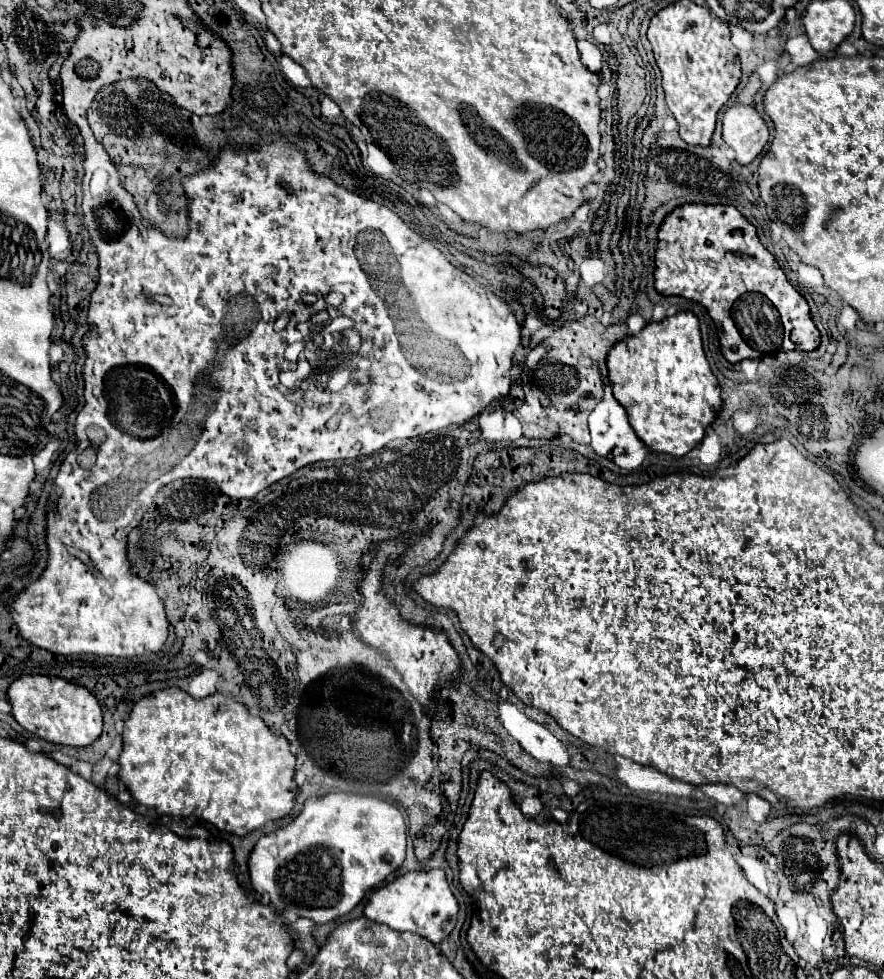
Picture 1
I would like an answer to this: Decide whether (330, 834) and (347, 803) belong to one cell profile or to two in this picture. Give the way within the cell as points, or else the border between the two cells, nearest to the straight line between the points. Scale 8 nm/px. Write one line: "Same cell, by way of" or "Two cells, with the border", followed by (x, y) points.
Same cell, by way of (343, 820)

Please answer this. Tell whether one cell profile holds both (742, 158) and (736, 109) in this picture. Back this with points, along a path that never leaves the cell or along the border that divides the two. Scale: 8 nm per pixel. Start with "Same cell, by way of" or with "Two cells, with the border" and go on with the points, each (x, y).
Same cell, by way of (736, 134)

